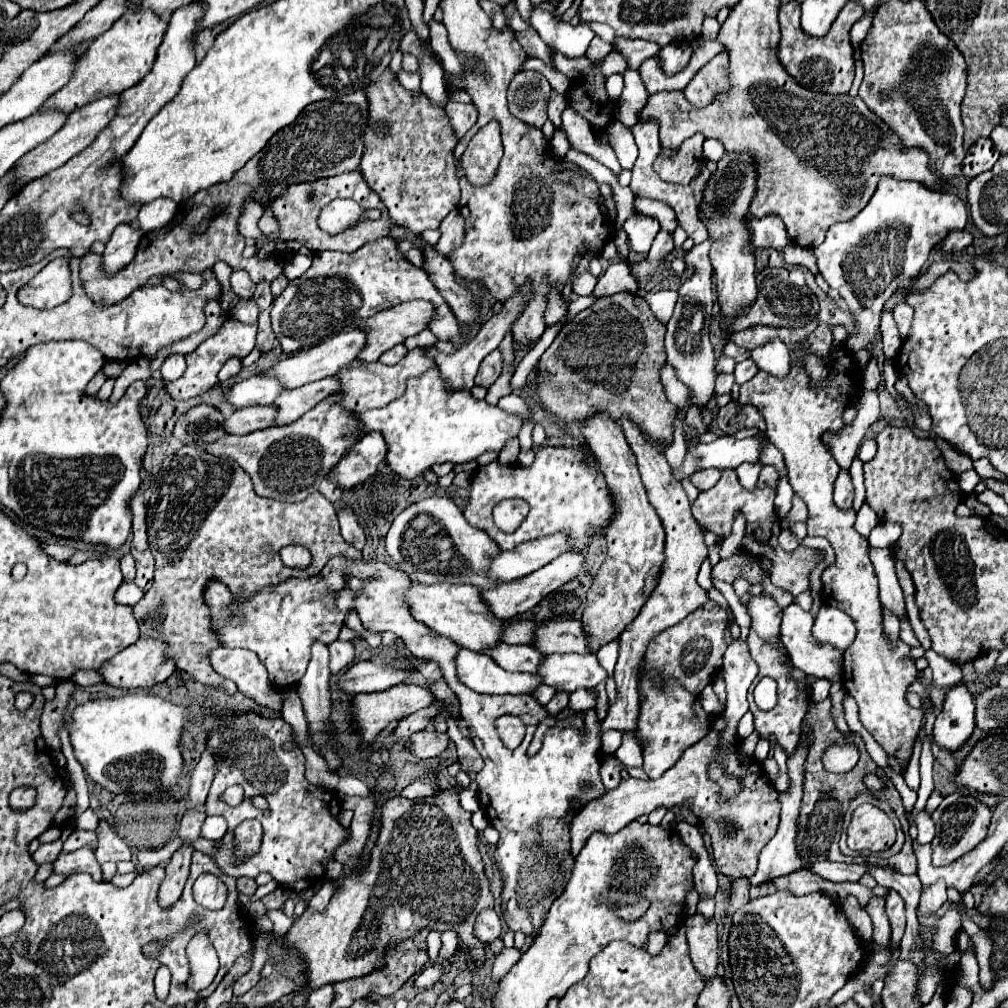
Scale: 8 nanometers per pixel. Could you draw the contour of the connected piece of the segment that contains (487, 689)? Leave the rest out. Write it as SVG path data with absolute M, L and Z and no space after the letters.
M461 648L457 654L457 674L465 686L483 694L533 694L543 684L543 680L535 674L505 672L501 666L493 664L491 656L485 656L483 652L465 650L465 648Z

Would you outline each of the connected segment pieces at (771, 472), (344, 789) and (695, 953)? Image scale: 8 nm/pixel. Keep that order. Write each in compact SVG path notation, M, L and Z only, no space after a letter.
M763 466L759 480L757 480L757 488L777 488L779 484L779 472L773 466Z
M351 776L341 778L341 782L337 784L335 790L337 790L339 794L343 794L343 796L369 796L369 786L367 786L367 782L357 780L357 778L351 778Z
M693 914L685 920L685 928L693 966L705 978L705 984L709 984L709 980L713 980L713 974L717 974L719 964L717 924L713 920L707 922L701 914Z

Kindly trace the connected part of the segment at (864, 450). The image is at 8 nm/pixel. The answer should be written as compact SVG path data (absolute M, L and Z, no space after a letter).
M865 440L865 442L861 444L861 450L859 450L859 458L861 458L861 462L869 462L869 460L873 460L875 452L877 452L877 442L875 442L875 440Z

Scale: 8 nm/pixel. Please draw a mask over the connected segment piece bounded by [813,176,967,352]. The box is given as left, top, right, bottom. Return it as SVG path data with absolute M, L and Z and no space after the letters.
M883 178L869 200L869 204L849 222L833 224L825 236L825 242L819 244L813 254L817 258L817 266L821 276L831 288L837 288L839 296L845 300L849 314L855 318L855 332L847 338L847 348L851 352L857 352L873 342L879 324L881 324L881 310L889 296L899 288L903 280L909 280L911 276L919 274L921 266L927 262L929 252L935 248L935 244L945 238L949 230L963 230L967 222L967 206L959 196L947 194L947 192L931 192L921 182L909 182L909 180L895 180L895 178Z

